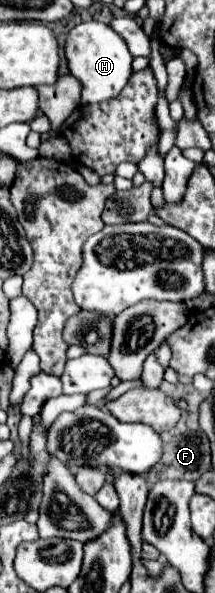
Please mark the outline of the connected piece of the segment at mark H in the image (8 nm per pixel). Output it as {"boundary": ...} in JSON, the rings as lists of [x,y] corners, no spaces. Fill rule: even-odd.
{"boundary":[[[100,21],[78,23],[70,29],[64,45],[64,55],[68,61],[70,73],[82,83],[82,105],[92,105],[100,101],[110,101],[120,95],[120,89],[126,87],[132,75],[132,55],[126,47],[126,41]]]}

